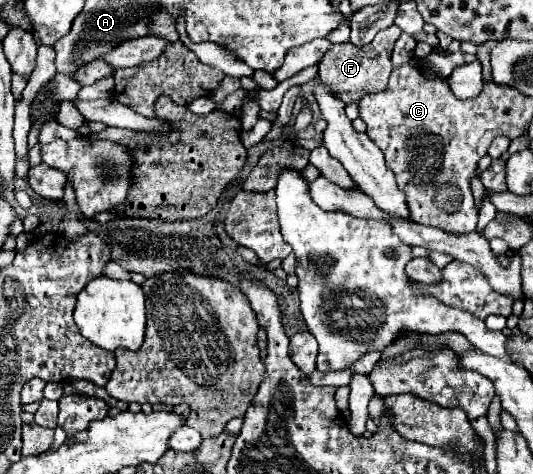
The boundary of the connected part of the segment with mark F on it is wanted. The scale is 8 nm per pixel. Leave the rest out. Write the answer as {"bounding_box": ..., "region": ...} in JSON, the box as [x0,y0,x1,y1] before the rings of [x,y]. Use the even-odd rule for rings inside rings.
{"bounding_box":[319,26,401,102],"region":[[[389,26],[385,30],[381,30],[375,40],[367,46],[353,46],[351,42],[345,44],[333,44],[329,48],[329,52],[325,52],[323,60],[319,62],[319,78],[331,86],[331,90],[345,102],[359,102],[365,94],[375,94],[375,92],[383,92],[387,88],[387,80],[389,74],[393,70],[393,62],[391,62],[391,52],[393,52],[393,44],[395,40],[401,36],[401,28],[399,26]]]}

